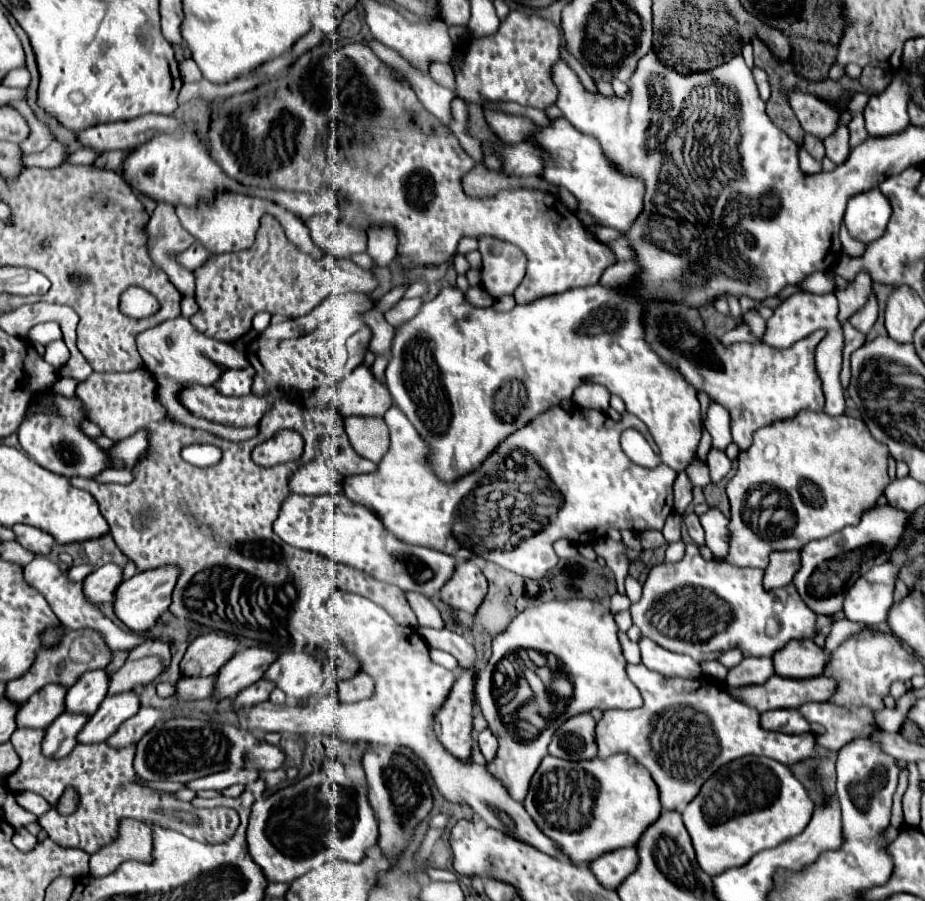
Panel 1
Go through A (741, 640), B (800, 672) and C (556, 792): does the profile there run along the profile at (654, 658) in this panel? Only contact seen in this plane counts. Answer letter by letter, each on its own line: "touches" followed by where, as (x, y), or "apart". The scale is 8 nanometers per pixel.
A: touches (671, 649)
B: apart
C: apart

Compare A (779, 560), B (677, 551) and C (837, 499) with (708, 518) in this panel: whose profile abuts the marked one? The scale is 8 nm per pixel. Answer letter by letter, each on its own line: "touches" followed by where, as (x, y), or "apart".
A: apart
B: apart
C: touches (730, 538)

